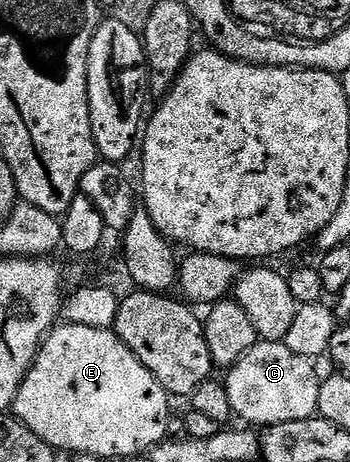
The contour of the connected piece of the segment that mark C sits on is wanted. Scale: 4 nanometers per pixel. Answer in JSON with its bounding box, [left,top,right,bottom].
[225,341,321,429]

